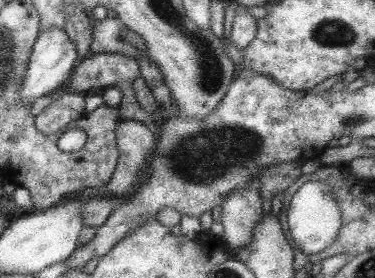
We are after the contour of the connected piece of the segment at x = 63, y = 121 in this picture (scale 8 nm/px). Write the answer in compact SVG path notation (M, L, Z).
M63 90L58 97L34 116L34 123L44 135L60 134L71 128L70 124L86 118L85 94Z

